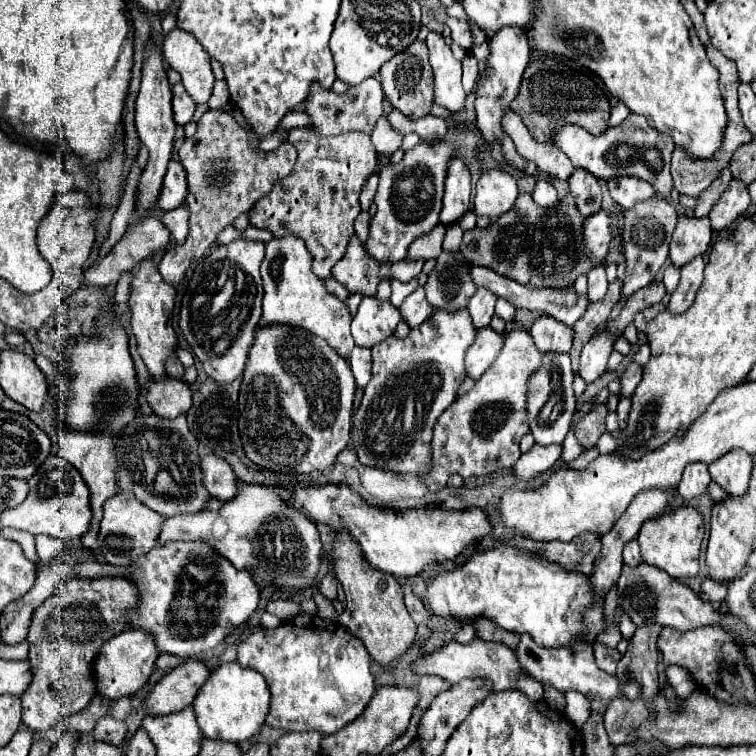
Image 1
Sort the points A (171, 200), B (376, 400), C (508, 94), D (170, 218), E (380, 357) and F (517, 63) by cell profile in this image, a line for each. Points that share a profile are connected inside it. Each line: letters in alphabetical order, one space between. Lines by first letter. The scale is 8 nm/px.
A
B E
C F
D

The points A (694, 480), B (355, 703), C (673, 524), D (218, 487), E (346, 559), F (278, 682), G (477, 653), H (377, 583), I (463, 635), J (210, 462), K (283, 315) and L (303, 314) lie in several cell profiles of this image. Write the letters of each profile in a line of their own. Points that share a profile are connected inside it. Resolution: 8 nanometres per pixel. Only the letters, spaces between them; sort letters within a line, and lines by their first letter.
A
B F
C
D J
E H
G
I
K L

